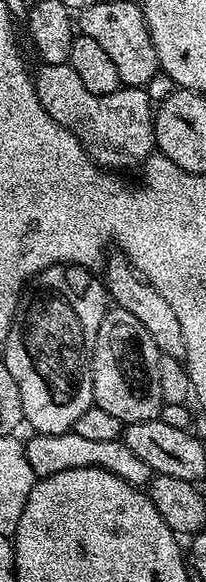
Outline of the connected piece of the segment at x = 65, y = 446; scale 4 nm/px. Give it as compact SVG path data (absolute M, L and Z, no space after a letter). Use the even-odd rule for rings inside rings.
M73 430L59 436L31 435L31 440L24 445L24 451L28 462L32 466L35 477L51 476L57 472L63 472L69 468L103 468L126 482L133 488L145 489L152 482L156 473L121 439L112 442L92 442L88 438L80 438Z

